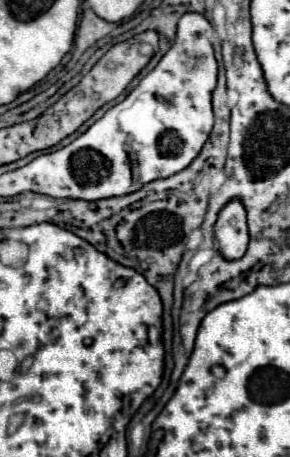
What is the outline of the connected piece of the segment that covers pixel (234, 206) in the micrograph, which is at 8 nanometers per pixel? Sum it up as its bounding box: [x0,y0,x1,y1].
[215,199,249,259]

